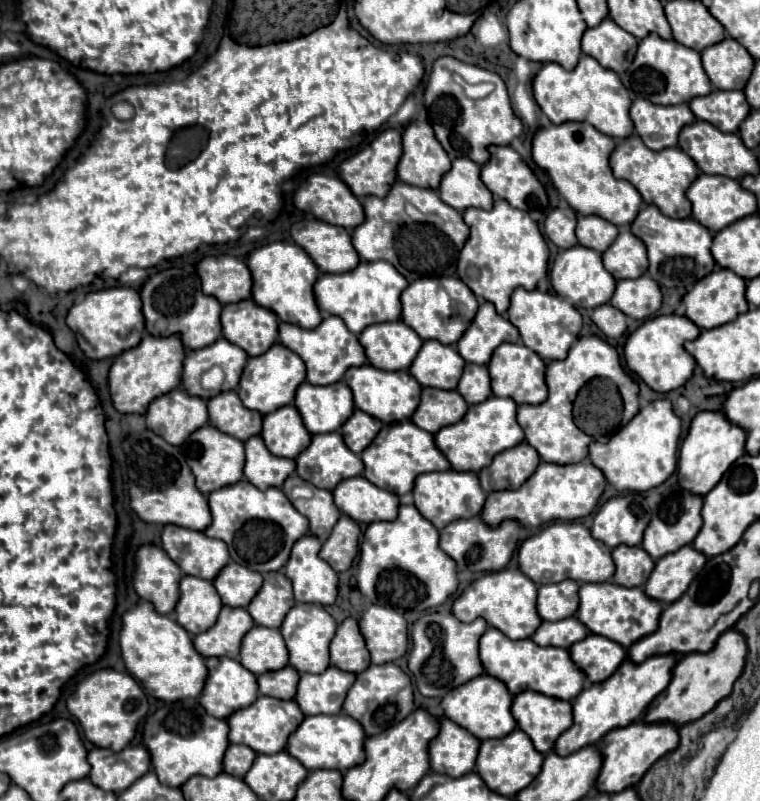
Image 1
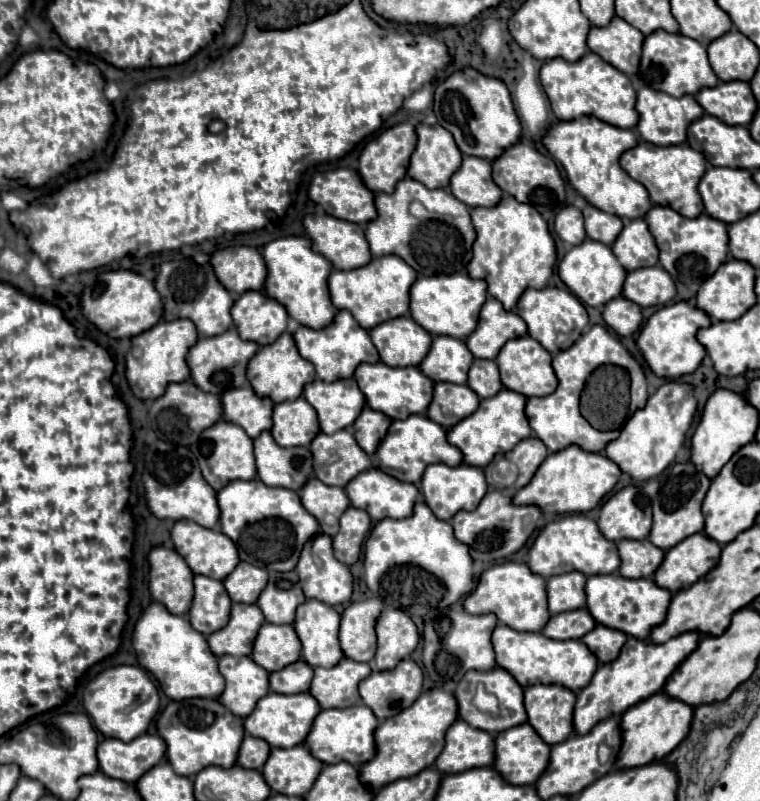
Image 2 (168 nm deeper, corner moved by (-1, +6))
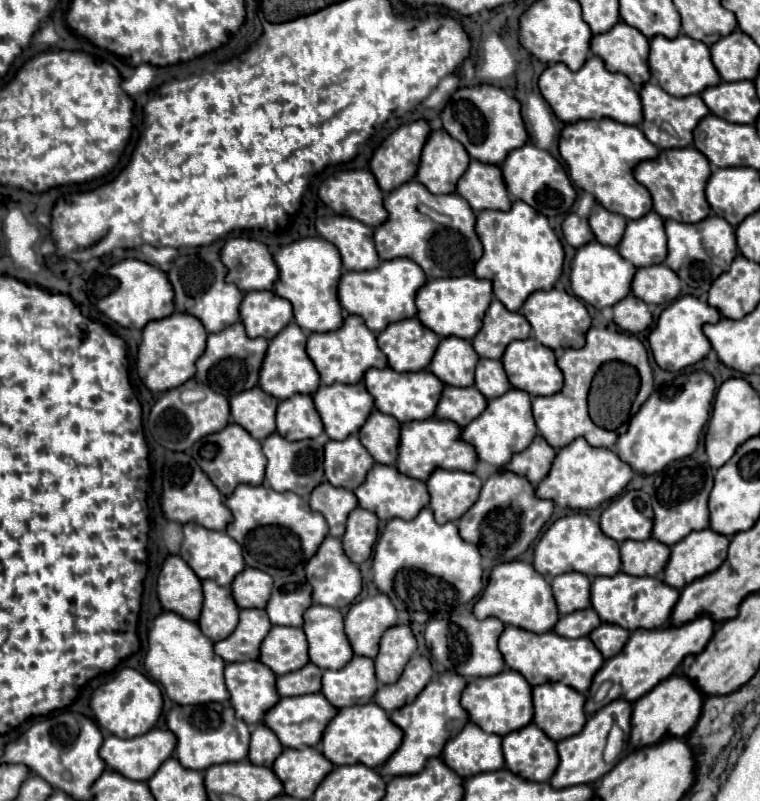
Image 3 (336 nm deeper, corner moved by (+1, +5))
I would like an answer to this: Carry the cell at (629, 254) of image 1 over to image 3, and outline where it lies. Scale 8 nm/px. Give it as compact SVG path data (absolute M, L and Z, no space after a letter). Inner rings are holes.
M650 211L648 215L628 221L618 253L634 267L648 267L666 259L664 219Z

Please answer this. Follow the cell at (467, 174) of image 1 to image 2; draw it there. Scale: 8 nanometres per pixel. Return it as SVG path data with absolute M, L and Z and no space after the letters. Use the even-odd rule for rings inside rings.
M464 156L462 166L454 172L454 176L450 180L450 190L460 202L464 202L470 208L494 206L502 198L502 190L492 180L492 162L484 160L484 158L476 158L476 156Z

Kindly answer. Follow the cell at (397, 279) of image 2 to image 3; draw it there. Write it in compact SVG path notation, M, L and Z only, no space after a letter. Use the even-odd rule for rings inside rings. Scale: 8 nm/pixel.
M392 259L382 261L380 267L370 271L344 271L338 281L338 301L348 313L360 315L366 327L374 333L380 333L386 325L416 315L416 289L424 285L426 275L412 259Z

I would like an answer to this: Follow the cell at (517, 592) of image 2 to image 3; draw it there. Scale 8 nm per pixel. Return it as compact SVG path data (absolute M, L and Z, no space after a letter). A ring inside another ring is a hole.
M508 561L508 563L496 565L472 613L476 619L498 617L506 625L514 625L532 633L552 631L552 625L556 625L556 617L560 617L550 585L540 573L534 571L530 563L524 563L524 561Z

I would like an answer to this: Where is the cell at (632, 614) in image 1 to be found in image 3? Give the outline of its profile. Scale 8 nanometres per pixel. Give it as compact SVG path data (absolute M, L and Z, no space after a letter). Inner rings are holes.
M616 573L612 577L596 577L592 581L590 601L596 609L600 621L620 625L628 631L634 629L660 629L670 619L670 613L678 601L678 591L664 585L660 577L632 577L626 573Z

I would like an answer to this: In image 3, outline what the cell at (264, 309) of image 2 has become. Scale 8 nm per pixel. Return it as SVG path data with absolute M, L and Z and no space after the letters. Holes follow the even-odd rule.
M248 291L240 303L240 319L248 337L276 337L292 321L292 305L274 291Z

